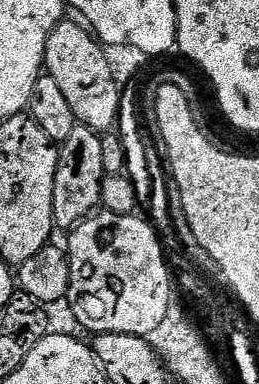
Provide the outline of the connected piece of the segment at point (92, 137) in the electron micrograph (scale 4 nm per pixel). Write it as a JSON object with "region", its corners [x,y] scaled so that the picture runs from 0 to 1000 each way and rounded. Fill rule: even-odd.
{"region":[[[290,323],[278,352],[236,370],[224,391],[224,432],[216,435],[216,487],[201,487],[201,560],[208,583],[228,599],[266,602],[313,581],[394,534],[394,469],[413,453],[402,445],[402,383],[375,336],[344,336],[332,326]]]}

